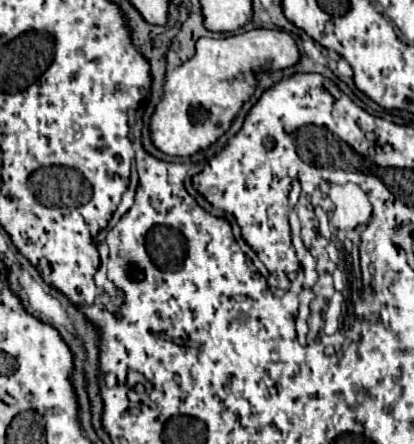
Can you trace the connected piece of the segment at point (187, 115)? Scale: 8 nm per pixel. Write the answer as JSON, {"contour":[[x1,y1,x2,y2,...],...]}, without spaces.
{"contour":[[255,28,243,34,227,36,227,38,201,38,197,40,197,52,191,60,181,64,175,70,167,70,165,78,165,94,163,100,157,104,155,114,151,118,151,138,153,144,169,154,169,156,193,156,199,150,207,150,211,144,215,144,235,122,239,116,243,104,253,96,257,90,257,70,273,72,273,70,285,70,295,66,301,60,301,52,285,30,267,30,267,28]]}

